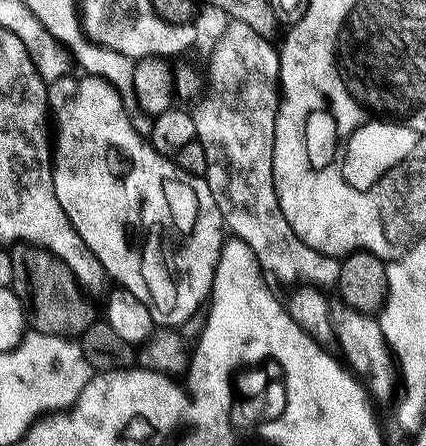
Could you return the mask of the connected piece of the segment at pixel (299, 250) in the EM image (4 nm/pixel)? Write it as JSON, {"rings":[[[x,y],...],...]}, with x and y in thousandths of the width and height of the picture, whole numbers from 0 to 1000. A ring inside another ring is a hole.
{"rings":[[[542,47],[535,65],[514,83],[514,94],[505,101],[505,112],[495,119],[495,139],[486,146],[486,164],[481,155],[481,211],[460,244],[453,244],[458,267],[458,305],[472,321],[472,330],[481,330],[481,357],[486,359],[486,386],[481,404],[491,428],[500,437],[500,455],[509,455],[509,464],[523,484],[523,502],[549,529],[561,531],[575,545],[585,545],[585,554],[594,563],[594,572],[603,572],[608,594],[620,614],[648,621],[655,630],[667,630],[681,643],[777,643],[796,637],[796,587],[798,578],[765,576],[761,567],[735,563],[735,554],[725,554],[700,527],[688,518],[688,509],[678,509],[678,500],[669,491],[669,482],[655,462],[650,446],[650,428],[646,426],[646,404],[641,401],[641,321],[646,318],[646,269],[655,256],[655,229],[660,224],[660,202],[655,197],[655,110],[643,99],[622,87],[613,87],[613,78],[603,78],[603,70],[592,70],[575,52],[566,47]]]}

